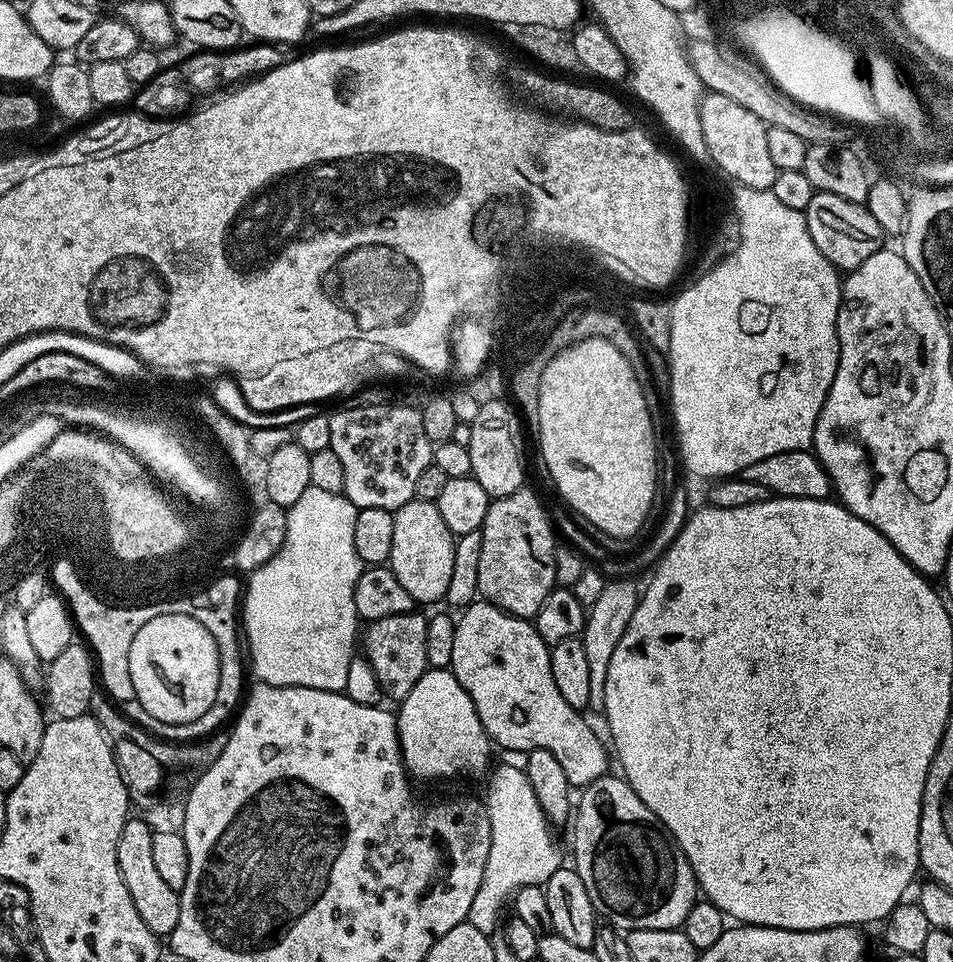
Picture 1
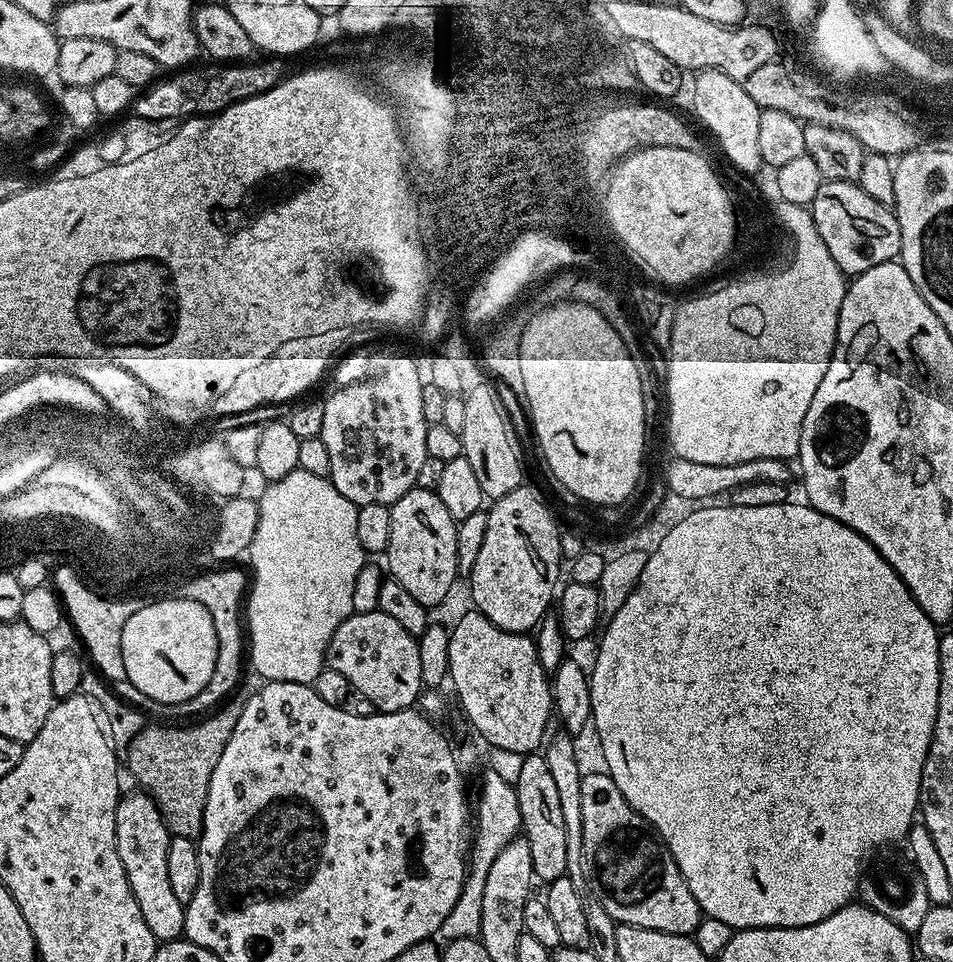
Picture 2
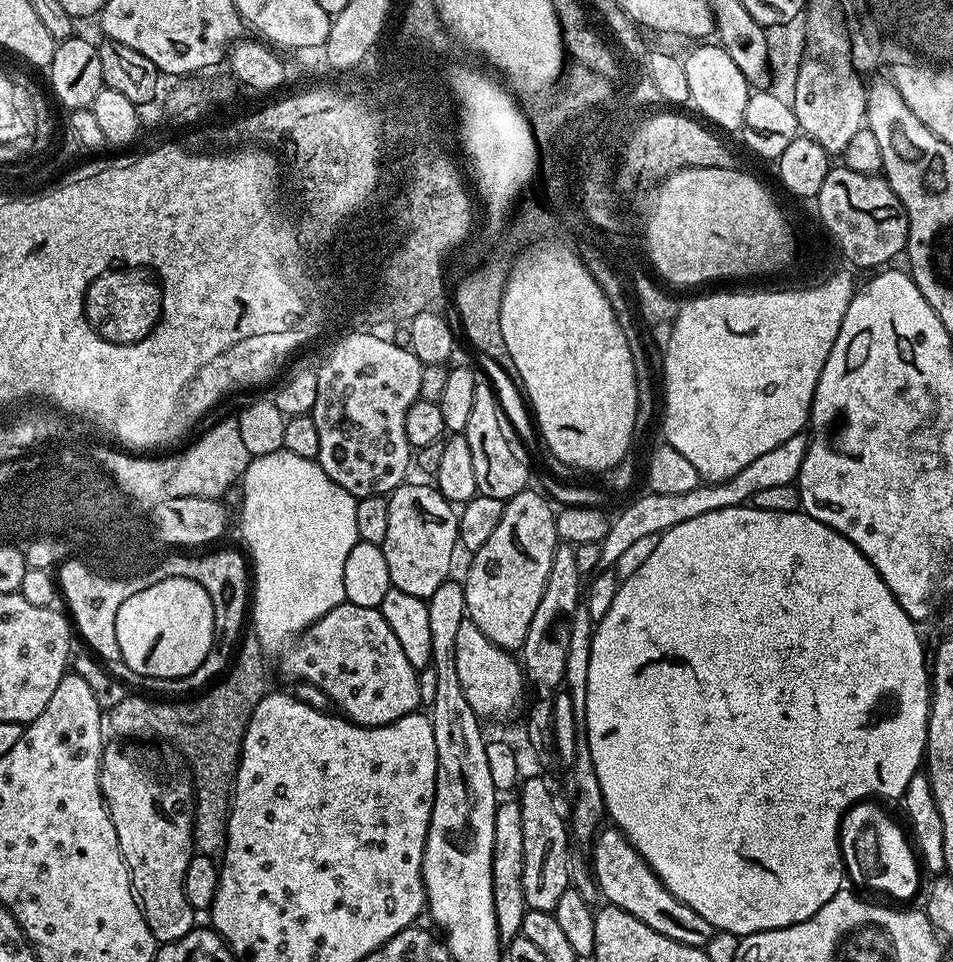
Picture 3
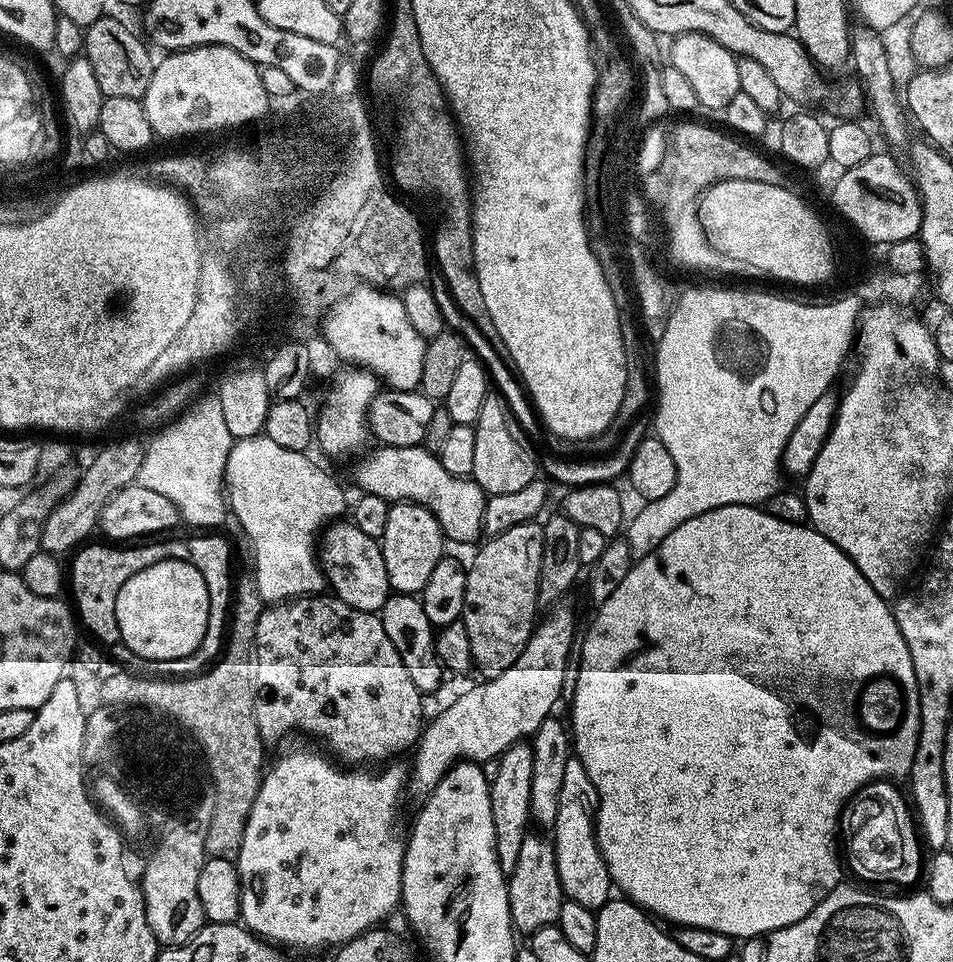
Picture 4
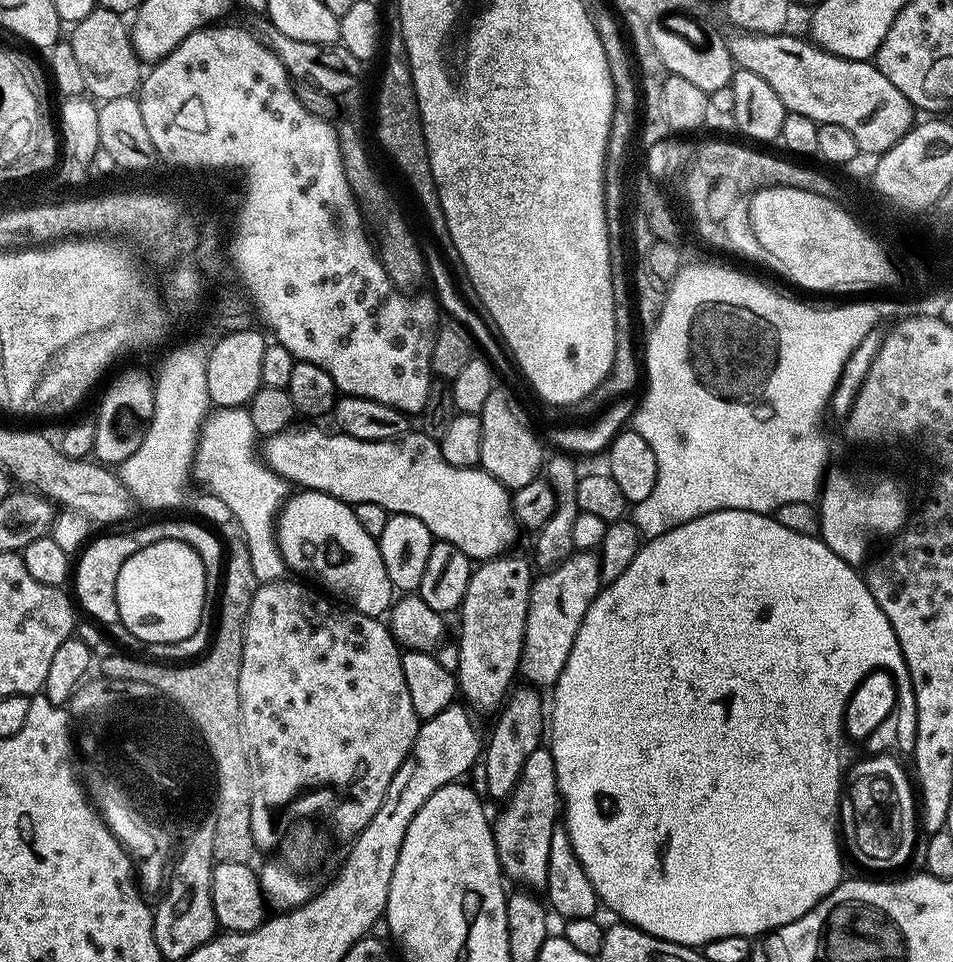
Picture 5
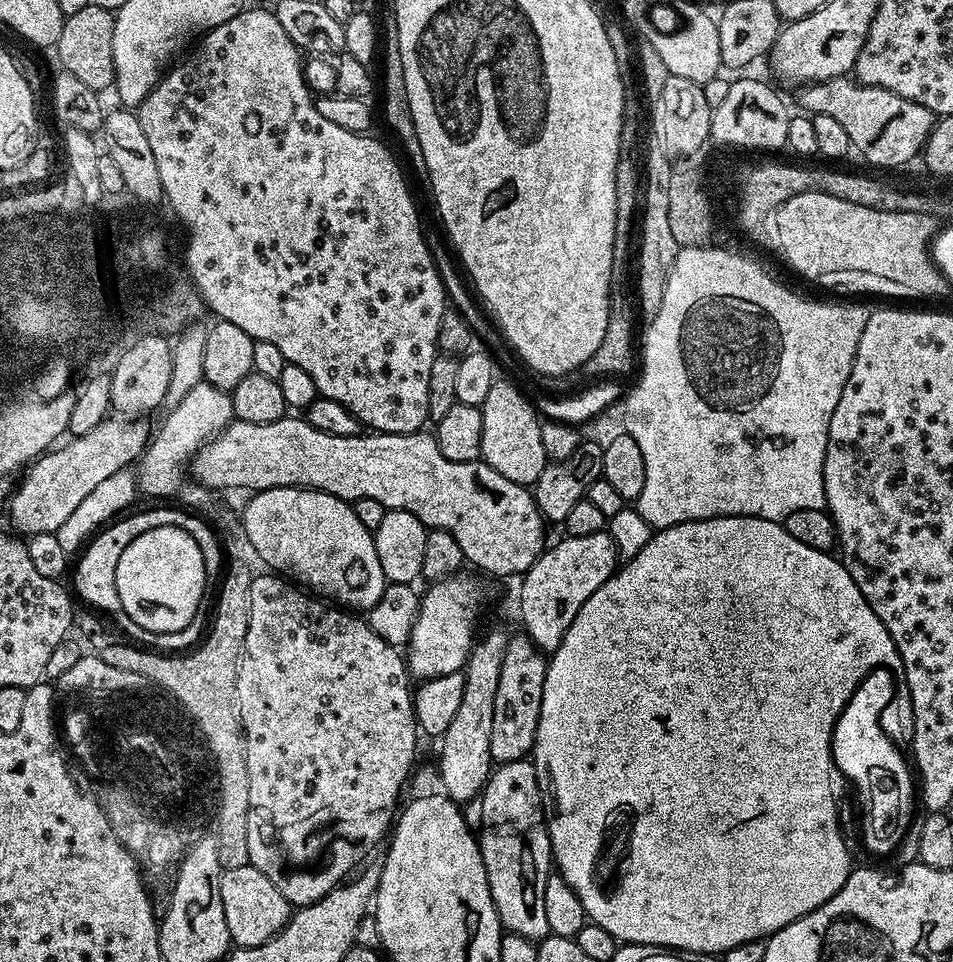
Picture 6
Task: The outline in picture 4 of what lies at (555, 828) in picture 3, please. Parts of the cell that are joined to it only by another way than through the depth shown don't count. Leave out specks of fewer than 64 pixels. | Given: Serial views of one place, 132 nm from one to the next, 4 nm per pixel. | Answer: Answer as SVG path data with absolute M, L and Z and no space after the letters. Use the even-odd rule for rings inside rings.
M532 832L527 833L522 842L521 853L518 854L518 862L514 865L514 870L507 873L506 879L512 927L517 933L531 934L556 924L566 897L559 884L558 866L555 865L551 839L545 835L542 837Z

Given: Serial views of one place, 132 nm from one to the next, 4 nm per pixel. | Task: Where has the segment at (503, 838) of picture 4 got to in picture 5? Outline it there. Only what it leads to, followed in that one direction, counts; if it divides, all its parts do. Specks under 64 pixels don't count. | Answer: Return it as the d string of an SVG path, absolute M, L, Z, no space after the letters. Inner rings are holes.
M517 687L499 709L500 717L492 728L492 737L486 740L486 751L482 756L487 769L487 795L497 802L503 802L511 796L522 774L522 766L526 766L526 758L530 758L530 754L534 754L534 750L541 747L543 740L540 739L543 736L545 739L546 736L545 701L544 704L540 701L541 693L535 687L523 687Z

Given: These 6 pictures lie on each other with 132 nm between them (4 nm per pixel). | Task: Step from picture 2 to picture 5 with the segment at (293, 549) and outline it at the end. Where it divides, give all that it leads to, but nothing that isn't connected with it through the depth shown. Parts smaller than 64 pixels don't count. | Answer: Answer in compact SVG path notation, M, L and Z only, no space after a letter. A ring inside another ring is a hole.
M247 407L216 408L205 420L196 456L192 459L192 476L195 483L197 480L209 492L207 495L211 499L224 504L225 513L242 530L256 581L268 584L281 579L286 565L276 545L276 518L290 496L290 485L264 463Z

